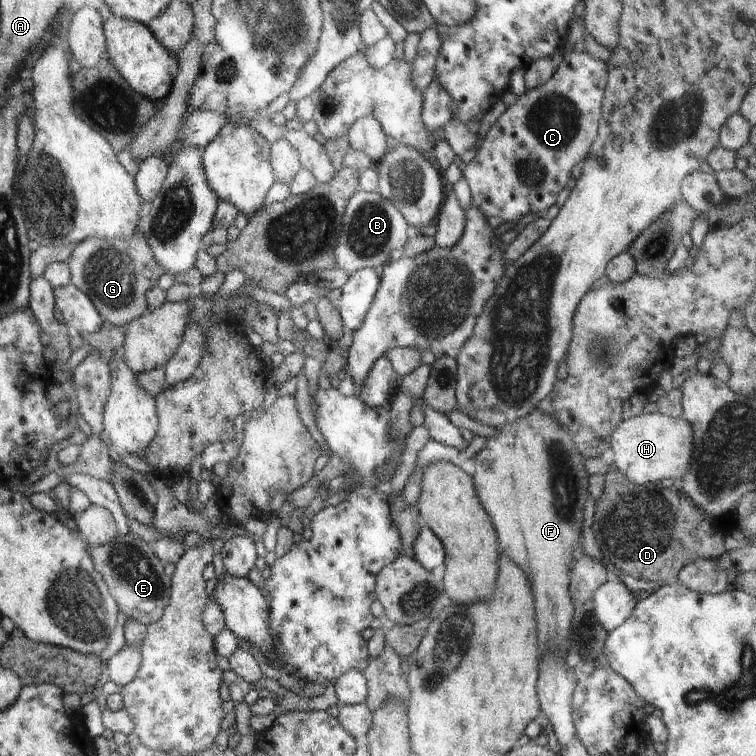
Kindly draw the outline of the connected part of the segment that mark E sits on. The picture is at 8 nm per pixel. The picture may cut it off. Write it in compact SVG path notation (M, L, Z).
M130 532L118 534L114 540L106 544L87 547L94 568L102 575L108 592L114 596L120 612L126 618L138 620L146 625L160 620L164 608L169 603L171 577L164 573L164 564L154 554L149 543Z

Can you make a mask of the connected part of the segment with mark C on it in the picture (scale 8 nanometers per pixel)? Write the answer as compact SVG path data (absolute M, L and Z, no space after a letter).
M573 51L567 58L561 61L559 68L556 69L555 73L544 83L544 86L534 88L533 90L526 89L523 94L517 96L516 102L514 102L512 106L507 106L506 111L501 114L497 121L487 131L484 142L482 142L482 146L478 148L478 152L476 152L473 160L464 166L464 170L461 170L464 180L466 180L468 186L470 186L471 202L482 214L484 214L484 216L496 216L497 218L506 220L506 222L514 222L514 220L520 220L520 218L528 216L528 214L541 214L541 216L543 216L550 206L562 200L572 183L570 173L572 168L576 166L576 164L582 164L583 160L589 156L592 144L594 144L598 136L603 94L607 83L607 68L607 62L596 60L596 58L590 56L590 53L587 51Z

